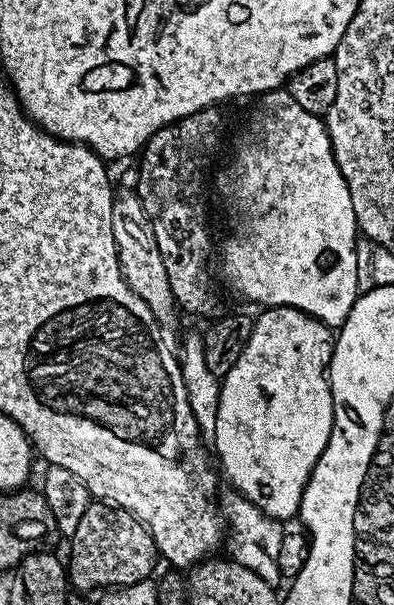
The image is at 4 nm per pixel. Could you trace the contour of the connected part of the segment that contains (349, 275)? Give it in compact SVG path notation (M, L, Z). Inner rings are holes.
M279 89L277 91L267 91L265 95L257 100L258 108L254 111L254 116L250 119L250 128L246 131L246 136L238 143L238 148L234 151L234 160L230 163L230 168L226 171L222 183L226 186L226 191L230 194L230 211L234 214L234 219L238 224L234 227L234 232L222 243L222 275L230 282L230 287L238 295L243 295L246 299L251 299L254 303L263 303L263 308L291 307L297 311L302 311L314 319L320 320L331 329L341 328L342 322L348 317L352 305L358 300L357 289L357 246L360 239L358 229L358 216L354 214L352 197L346 184L346 178L340 173L336 165L334 150L330 144L330 135L326 132L325 122L319 116L308 113L308 109L296 105L292 101L289 90Z

